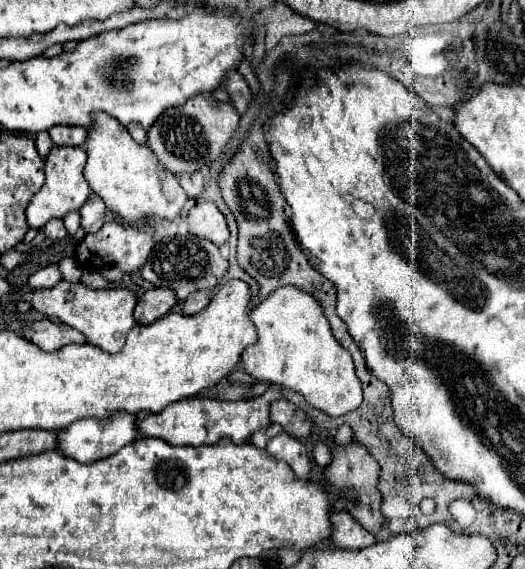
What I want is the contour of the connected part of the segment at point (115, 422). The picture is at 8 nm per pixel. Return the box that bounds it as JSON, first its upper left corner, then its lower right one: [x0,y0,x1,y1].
[57,413,137,463]

